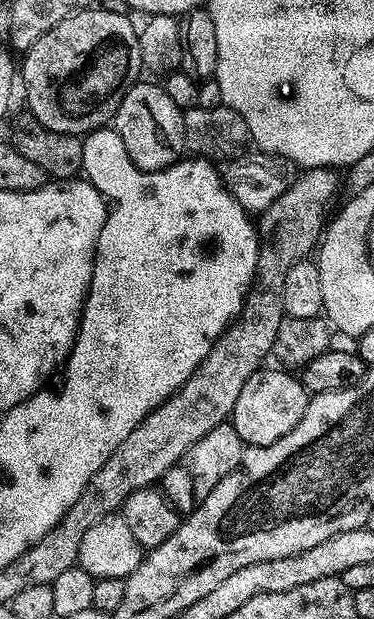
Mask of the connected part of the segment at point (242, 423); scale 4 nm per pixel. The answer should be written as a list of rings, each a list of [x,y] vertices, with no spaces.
[[[281,367],[269,368],[257,369],[251,375],[251,379],[243,383],[243,391],[239,391],[239,399],[235,399],[231,423],[235,431],[239,431],[239,439],[243,439],[249,447],[270,445],[275,443],[275,439],[283,439],[283,435],[287,435],[287,431],[291,431],[295,423],[303,419],[309,406],[311,394],[302,385],[300,376]]]

